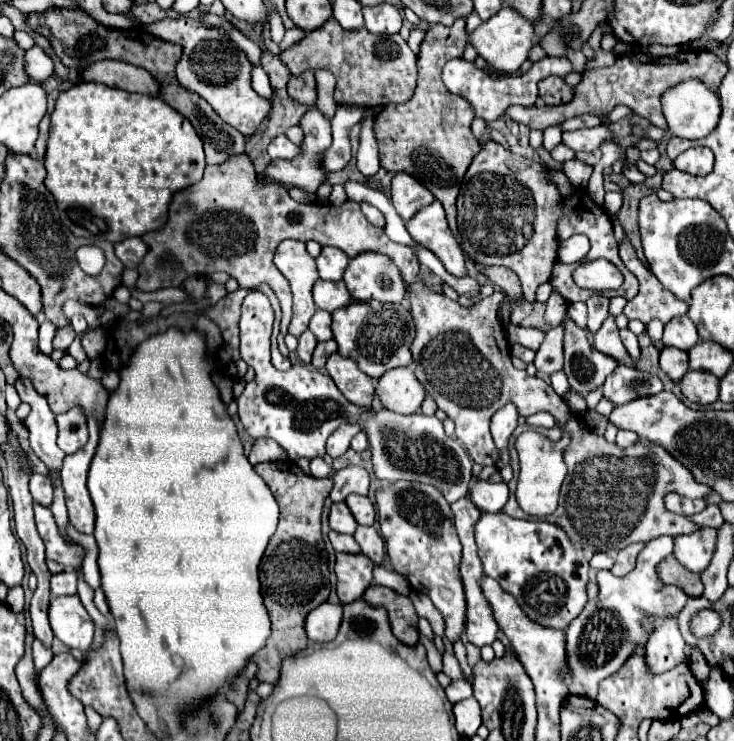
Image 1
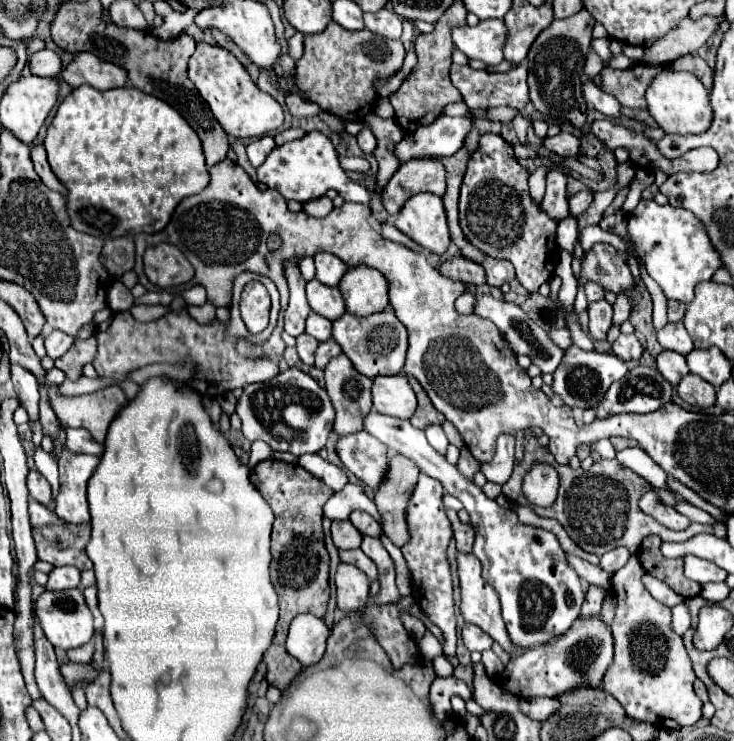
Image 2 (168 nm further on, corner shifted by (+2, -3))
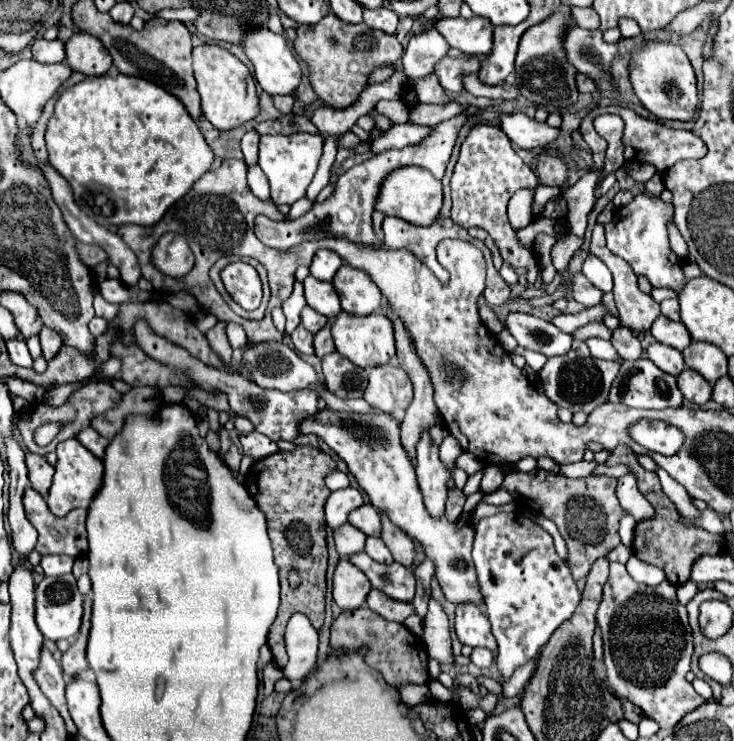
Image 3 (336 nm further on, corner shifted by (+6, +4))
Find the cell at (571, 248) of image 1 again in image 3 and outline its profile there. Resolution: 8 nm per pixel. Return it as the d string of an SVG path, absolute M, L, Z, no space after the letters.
M638 194L631 204L621 206L617 210L615 224L613 220L605 224L605 236L607 248L619 258L623 258L637 276L645 276L653 288L673 288L675 292L681 292L681 288L685 286L683 266L681 260L671 252L667 238L667 224L674 220L673 212L672 204Z

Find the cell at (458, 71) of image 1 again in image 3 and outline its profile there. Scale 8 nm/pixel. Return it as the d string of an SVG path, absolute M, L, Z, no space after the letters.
M441 58L437 64L435 64L435 70L433 74L437 74L441 86L449 92L461 92L463 90L463 82L461 82L461 72L477 72L479 70L479 60L471 58L471 60L463 60L463 58Z

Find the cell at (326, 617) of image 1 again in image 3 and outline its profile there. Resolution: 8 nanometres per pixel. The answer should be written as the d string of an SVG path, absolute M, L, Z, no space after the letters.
M305 614L291 616L285 632L285 642L289 662L283 668L283 676L289 678L291 682L301 682L309 676L309 672L315 666L317 644L319 644L317 632Z

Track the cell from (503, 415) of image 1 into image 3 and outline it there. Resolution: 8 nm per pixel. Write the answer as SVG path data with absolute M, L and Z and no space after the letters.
M491 464L485 468L485 474L483 474L483 480L481 480L481 492L483 494L491 494L495 490L501 488L501 480L503 480L503 472L501 472L501 466L497 464Z

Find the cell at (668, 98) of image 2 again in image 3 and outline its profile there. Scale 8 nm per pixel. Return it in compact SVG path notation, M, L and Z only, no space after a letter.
M649 40L631 52L629 78L641 104L659 120L693 120L697 110L697 80L693 66L681 46Z

